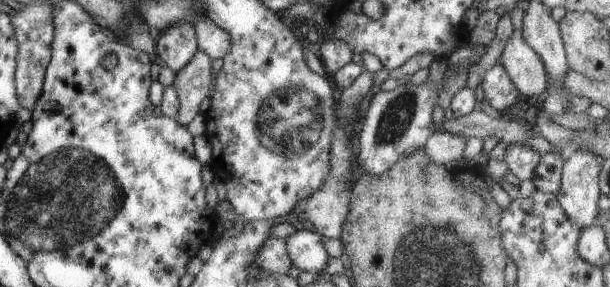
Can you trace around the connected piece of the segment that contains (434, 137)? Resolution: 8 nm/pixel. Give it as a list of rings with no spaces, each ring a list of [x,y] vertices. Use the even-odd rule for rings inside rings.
[[[448,132],[433,133],[425,145],[425,153],[432,163],[445,164],[464,155],[466,137]]]

